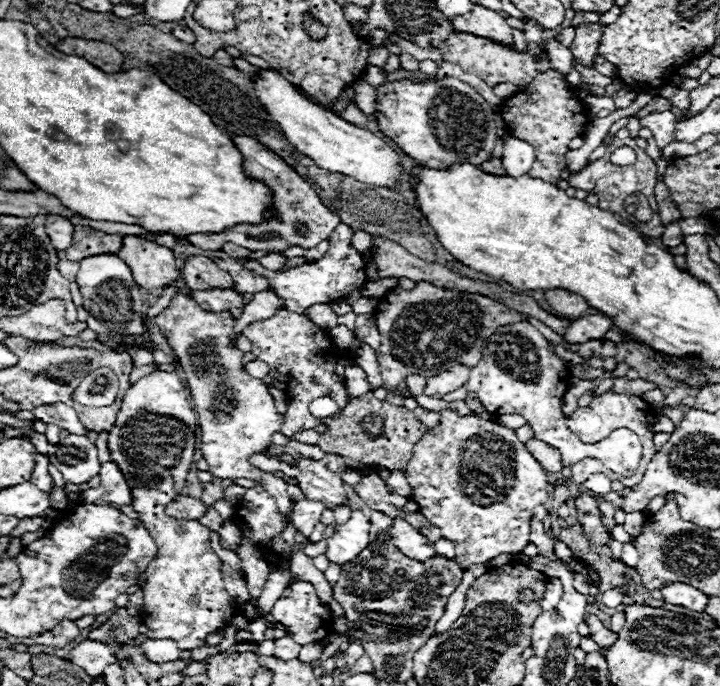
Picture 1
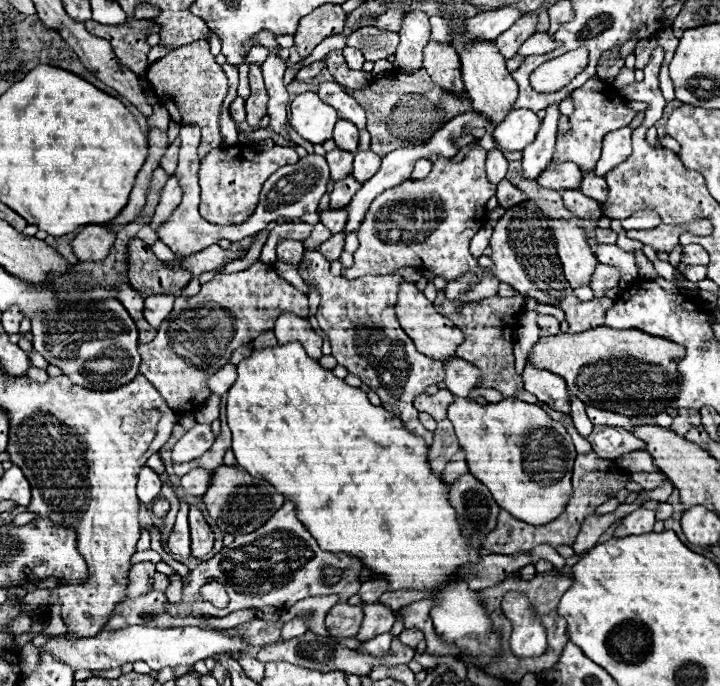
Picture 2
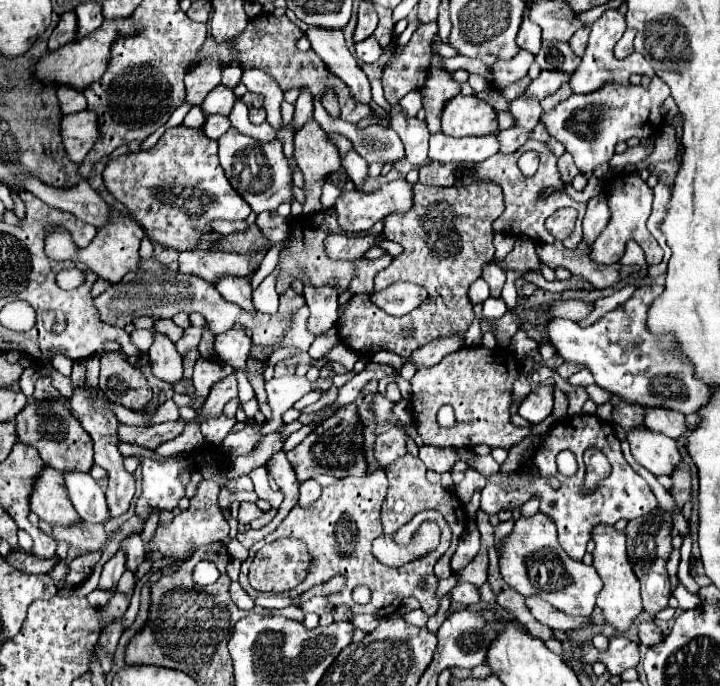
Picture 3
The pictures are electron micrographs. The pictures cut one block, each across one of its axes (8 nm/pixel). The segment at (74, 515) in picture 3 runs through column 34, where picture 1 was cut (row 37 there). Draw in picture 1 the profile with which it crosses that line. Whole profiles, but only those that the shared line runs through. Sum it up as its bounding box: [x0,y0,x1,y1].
[452,6,514,46]

